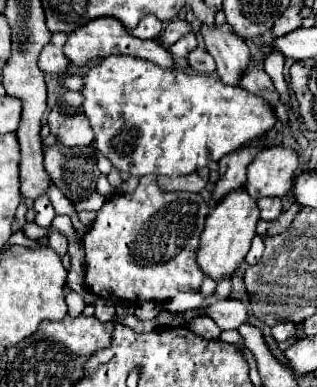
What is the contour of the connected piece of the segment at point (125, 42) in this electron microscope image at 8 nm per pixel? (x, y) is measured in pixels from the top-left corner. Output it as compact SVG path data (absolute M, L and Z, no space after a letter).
M98 17L98 19L90 21L88 25L78 27L76 31L72 31L68 35L66 45L64 45L64 53L76 65L86 65L92 59L108 57L108 55L132 55L132 57L148 59L148 61L152 61L152 63L156 63L156 65L160 65L164 69L176 69L176 63L174 63L174 59L172 59L172 55L170 55L170 51L166 47L160 47L158 41L140 41L140 39L136 39L114 17Z

